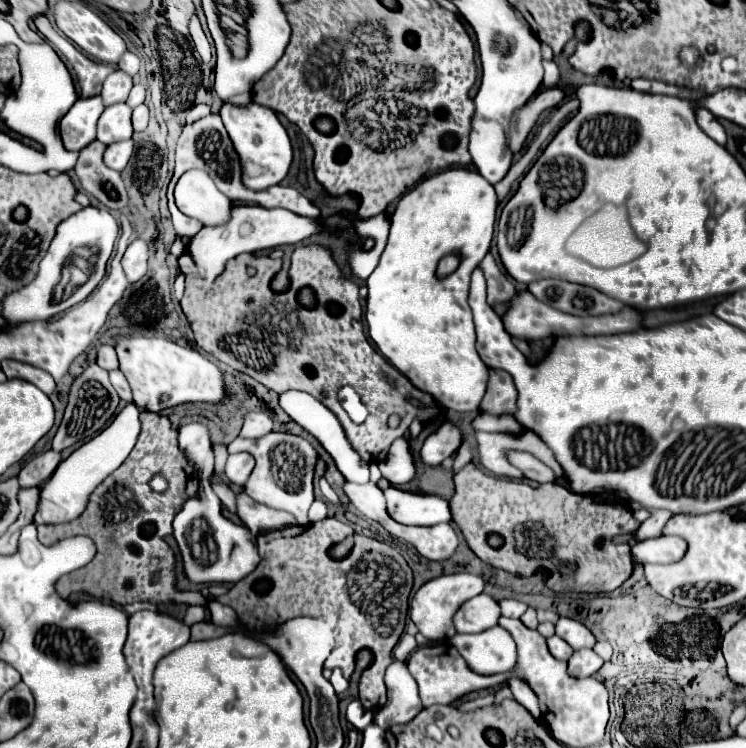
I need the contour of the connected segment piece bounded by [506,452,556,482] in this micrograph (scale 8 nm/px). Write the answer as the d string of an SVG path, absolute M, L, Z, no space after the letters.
M508 452L506 458L508 458L510 464L520 468L526 478L530 478L534 482L556 482L554 472L548 466L544 466L540 460L536 460L532 454L526 454L526 452Z

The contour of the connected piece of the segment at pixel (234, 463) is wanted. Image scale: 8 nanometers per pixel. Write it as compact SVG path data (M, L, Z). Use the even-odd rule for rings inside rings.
M246 452L230 454L228 462L226 462L226 478L228 478L228 482L232 482L236 486L244 486L248 476L252 474L252 468L254 468L252 454L246 454Z

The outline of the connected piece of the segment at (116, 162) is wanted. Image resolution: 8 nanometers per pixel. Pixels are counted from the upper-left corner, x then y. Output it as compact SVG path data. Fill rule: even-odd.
M122 140L122 142L114 142L106 148L104 152L104 162L108 168L114 168L118 172L122 172L132 156L134 150L134 142L132 140Z

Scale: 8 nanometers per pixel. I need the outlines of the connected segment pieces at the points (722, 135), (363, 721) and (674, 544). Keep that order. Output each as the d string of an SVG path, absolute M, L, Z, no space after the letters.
M698 110L696 112L696 120L698 120L698 126L712 138L712 140L716 140L720 146L726 146L726 132L724 132L724 128L720 126L720 122L708 112L708 110Z
M355 698L347 707L346 719L355 729L362 732L372 722L372 712L368 712L359 699Z
M660 536L648 542L638 542L632 546L632 560L646 564L672 564L682 560L686 554L686 540L680 536Z

